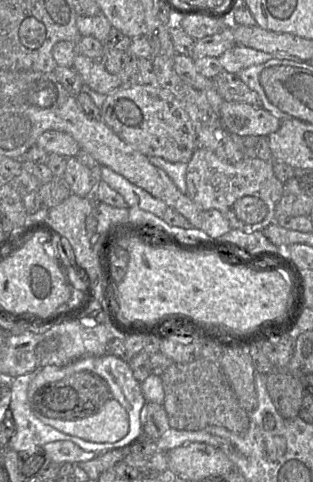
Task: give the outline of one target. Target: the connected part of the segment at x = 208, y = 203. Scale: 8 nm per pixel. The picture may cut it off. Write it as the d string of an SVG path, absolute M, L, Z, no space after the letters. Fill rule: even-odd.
M197 149L187 164L186 186L187 196L203 211L219 210L228 220L231 229L242 230L245 233L262 231L273 223L276 205L286 193L284 183L274 174L272 162L246 156L242 161L231 164L207 149Z

